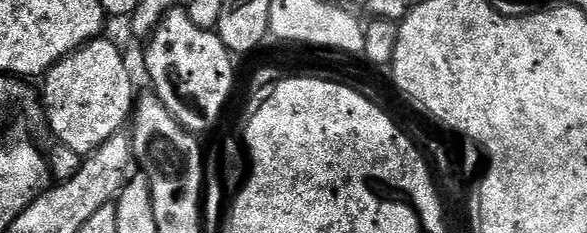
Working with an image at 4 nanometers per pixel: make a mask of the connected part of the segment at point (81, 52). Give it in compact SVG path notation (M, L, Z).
M101 37L98 39L91 39L86 45L82 45L77 51L71 51L70 54L58 61L48 70L48 74L43 76L42 83L44 83L44 95L42 91L42 115L46 120L48 118L48 127L56 134L56 139L64 147L69 147L74 154L79 157L90 157L102 146L106 141L110 141L116 135L121 134L125 130L124 122L129 122L130 116L134 111L134 94L132 95L132 75L128 72L128 63L124 60L124 55L120 52L120 47L116 43L111 43L108 37Z

